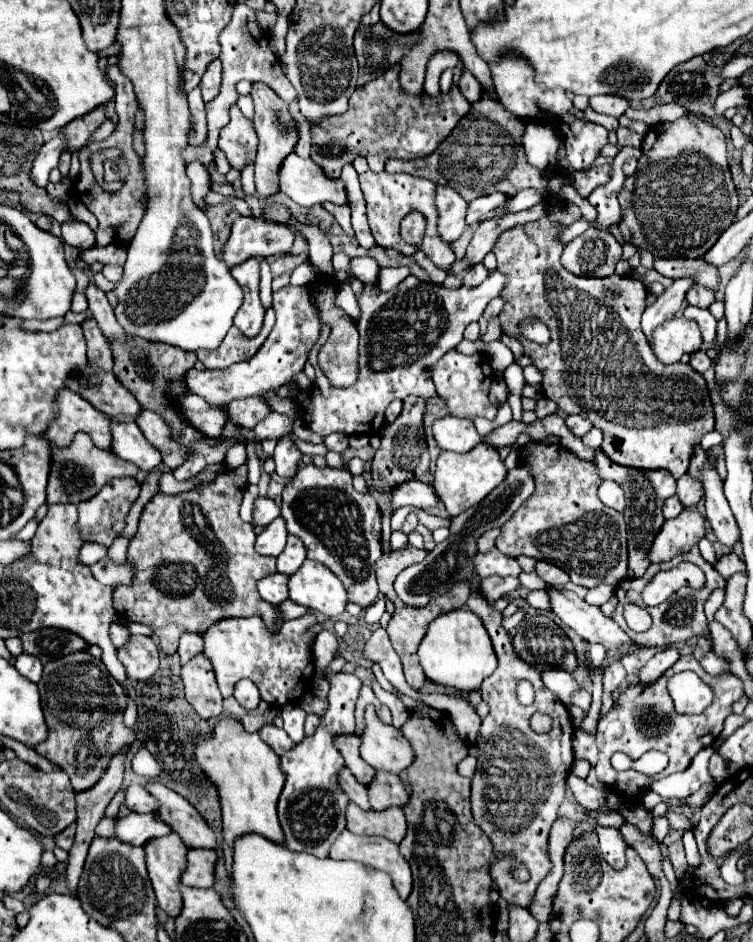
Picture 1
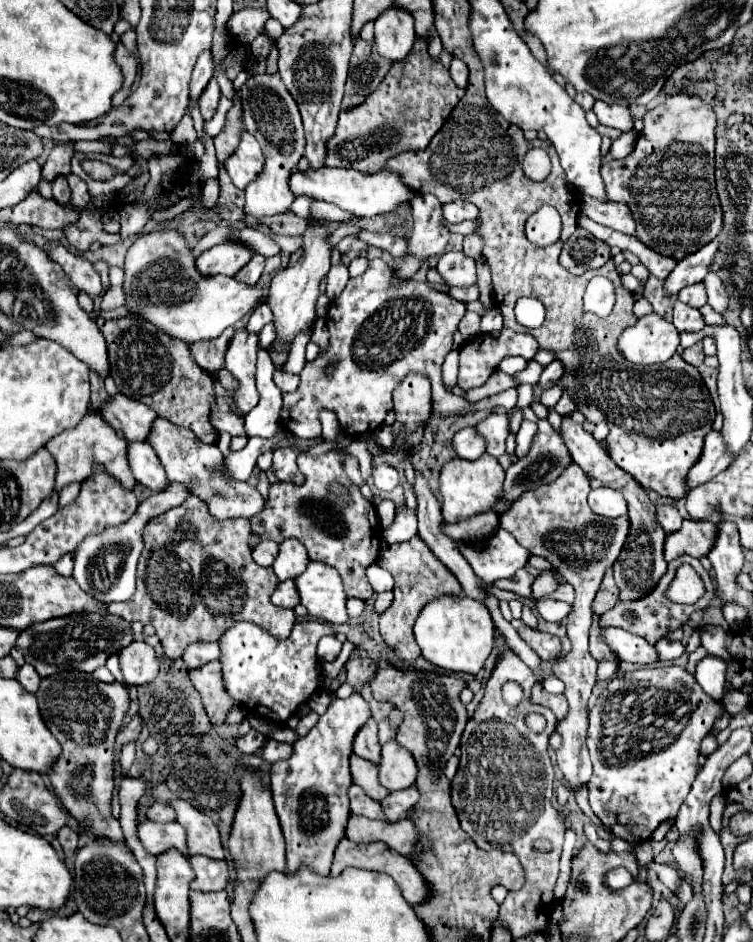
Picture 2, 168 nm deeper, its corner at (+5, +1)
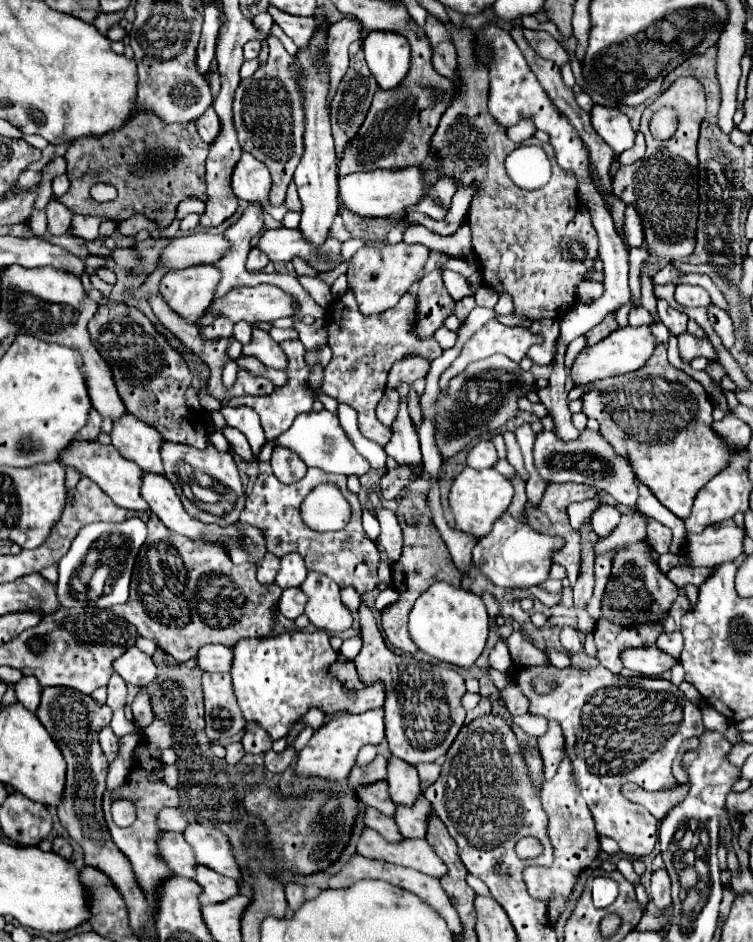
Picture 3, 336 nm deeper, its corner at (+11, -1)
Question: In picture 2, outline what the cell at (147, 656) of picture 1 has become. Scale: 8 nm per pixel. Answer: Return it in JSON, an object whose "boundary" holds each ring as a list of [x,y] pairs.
{"boundary":[[[132,642],[130,646],[120,650],[118,658],[120,658],[120,670],[130,686],[152,682],[160,668],[154,648],[148,646],[146,642]]]}

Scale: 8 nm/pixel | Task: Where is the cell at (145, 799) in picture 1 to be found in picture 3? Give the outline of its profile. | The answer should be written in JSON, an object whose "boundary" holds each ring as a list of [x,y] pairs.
{"boundary":[[[162,808],[160,816],[156,816],[156,822],[160,830],[174,830],[174,832],[184,832],[188,824],[188,820],[176,808]]]}

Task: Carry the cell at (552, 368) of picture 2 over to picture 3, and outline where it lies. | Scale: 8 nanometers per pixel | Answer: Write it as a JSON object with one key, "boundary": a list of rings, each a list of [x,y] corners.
{"boundary":[[[580,336],[580,338],[576,338],[570,346],[568,346],[568,350],[566,350],[566,360],[564,360],[564,366],[566,366],[566,372],[568,372],[568,368],[572,368],[572,358],[576,358],[578,354],[580,354],[580,350],[584,348],[584,336]]]}

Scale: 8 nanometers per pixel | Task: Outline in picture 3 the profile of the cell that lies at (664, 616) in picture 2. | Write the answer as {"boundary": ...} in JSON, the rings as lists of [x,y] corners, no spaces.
{"boundary":[[[598,620],[594,630],[598,662],[614,674],[618,674],[622,670],[620,652],[624,648],[654,646],[660,632],[664,632],[664,620],[656,624],[640,624],[640,628],[616,628],[612,620]]]}

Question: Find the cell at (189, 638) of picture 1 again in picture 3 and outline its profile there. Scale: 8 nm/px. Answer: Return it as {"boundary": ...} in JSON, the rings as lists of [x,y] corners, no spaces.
{"boundary":[[[208,644],[196,654],[196,664],[206,672],[230,672],[232,650],[220,644]]]}

